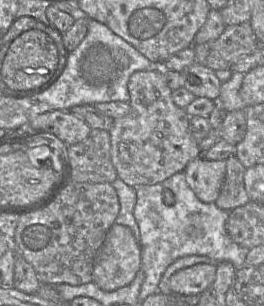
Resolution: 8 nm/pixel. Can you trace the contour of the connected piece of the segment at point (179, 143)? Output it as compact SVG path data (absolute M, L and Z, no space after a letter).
M163 68L134 72L128 81L131 112L114 119L109 131L111 160L118 177L131 187L161 183L175 173L183 172L187 164L201 156L201 151L190 134L189 117L171 97Z

